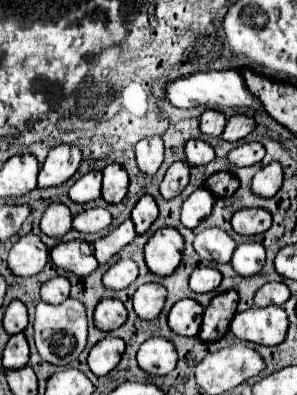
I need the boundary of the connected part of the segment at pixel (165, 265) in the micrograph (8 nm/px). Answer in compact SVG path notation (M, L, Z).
M175 228L157 230L145 244L147 268L157 276L169 276L181 262L183 238Z

